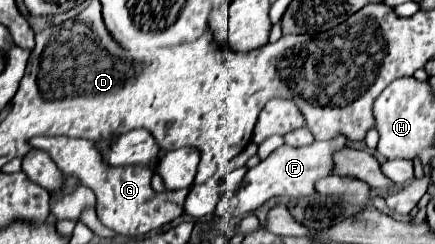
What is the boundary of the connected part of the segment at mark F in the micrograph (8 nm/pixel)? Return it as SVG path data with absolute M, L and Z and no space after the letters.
M335 138L329 142L313 142L311 146L303 148L291 148L281 146L281 150L275 150L269 158L261 160L255 168L247 170L243 178L243 186L231 196L223 196L215 208L217 218L241 218L249 212L255 212L261 208L269 198L275 196L287 196L287 198L303 198L315 192L313 184L319 178L329 176L329 170L333 170L333 150L345 148L345 138Z

